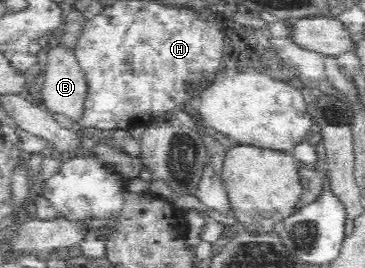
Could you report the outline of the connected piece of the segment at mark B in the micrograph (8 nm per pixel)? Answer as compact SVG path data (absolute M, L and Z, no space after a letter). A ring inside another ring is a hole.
M51 43L47 50L47 64L45 64L45 80L43 80L42 100L45 109L61 121L77 123L83 116L83 106L88 90L88 80L85 72L76 58L72 47Z

